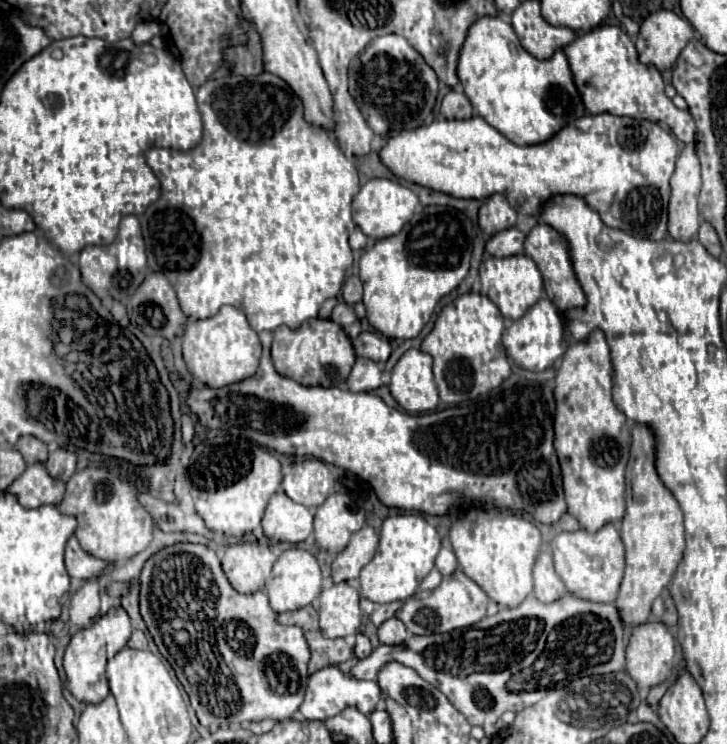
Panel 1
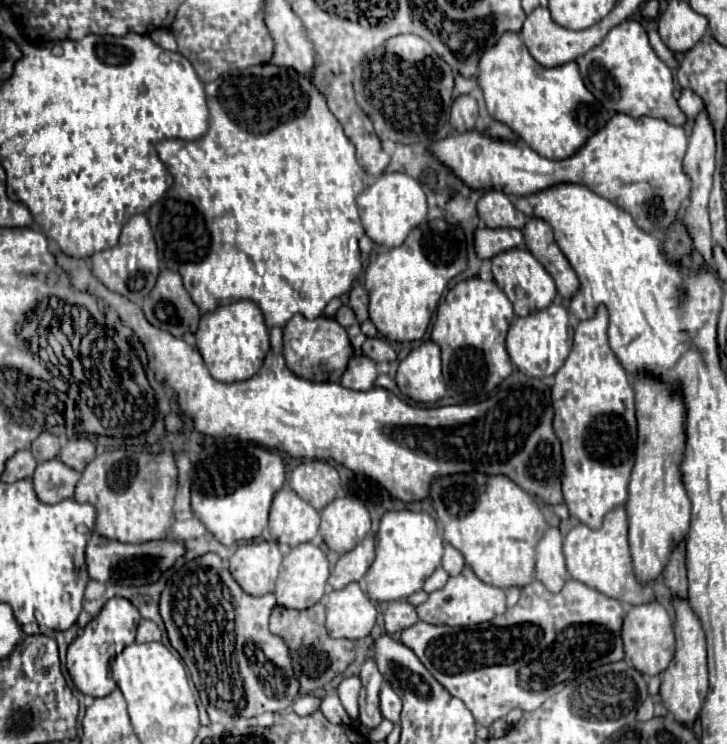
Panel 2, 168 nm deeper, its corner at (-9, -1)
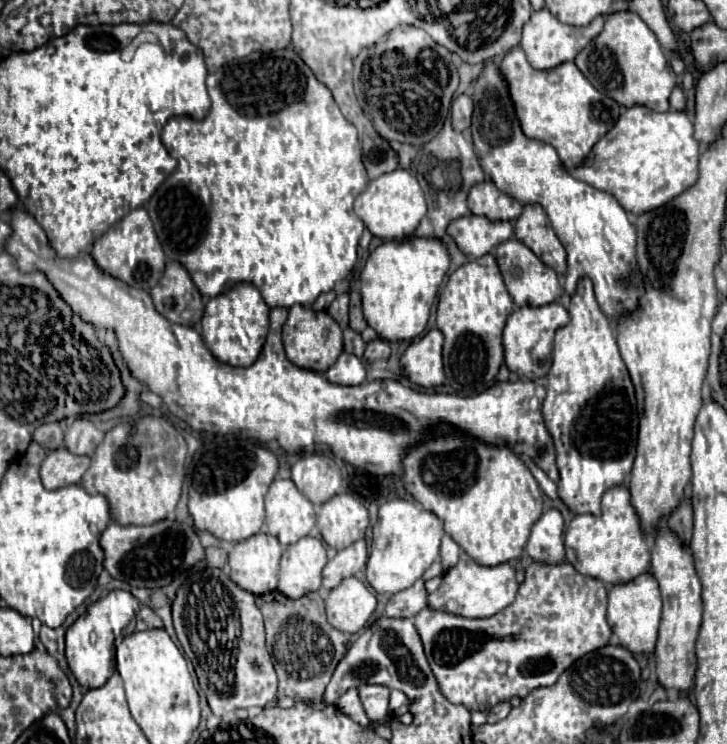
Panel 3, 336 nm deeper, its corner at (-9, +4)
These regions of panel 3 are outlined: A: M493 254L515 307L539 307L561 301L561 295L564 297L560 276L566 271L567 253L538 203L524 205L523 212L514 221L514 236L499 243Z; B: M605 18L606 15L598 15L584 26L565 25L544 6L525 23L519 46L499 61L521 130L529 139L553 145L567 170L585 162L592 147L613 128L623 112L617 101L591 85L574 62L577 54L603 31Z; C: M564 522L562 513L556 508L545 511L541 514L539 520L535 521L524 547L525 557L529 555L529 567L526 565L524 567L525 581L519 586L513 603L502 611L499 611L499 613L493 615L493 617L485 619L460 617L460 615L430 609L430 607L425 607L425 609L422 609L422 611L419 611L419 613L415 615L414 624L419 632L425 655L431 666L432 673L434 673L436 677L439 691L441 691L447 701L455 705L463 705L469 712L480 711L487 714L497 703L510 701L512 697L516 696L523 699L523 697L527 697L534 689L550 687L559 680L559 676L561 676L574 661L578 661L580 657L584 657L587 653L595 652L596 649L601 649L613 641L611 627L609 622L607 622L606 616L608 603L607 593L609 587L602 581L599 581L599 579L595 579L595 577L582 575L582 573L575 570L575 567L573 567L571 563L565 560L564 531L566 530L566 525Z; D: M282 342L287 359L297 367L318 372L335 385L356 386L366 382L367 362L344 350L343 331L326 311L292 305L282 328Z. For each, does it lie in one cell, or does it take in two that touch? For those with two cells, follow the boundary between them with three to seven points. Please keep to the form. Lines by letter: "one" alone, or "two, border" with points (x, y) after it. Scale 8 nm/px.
A: two, border (514, 236), (526, 244), (560, 275)
B: two, border (519, 45), (528, 62), (537, 69), (551, 68), (566, 60), (573, 62)
C: two, border (564, 560), (556, 563), (547, 563), (539, 560), (529, 561)
D: two, border (344, 350), (338, 355), (336, 361), (321, 373)

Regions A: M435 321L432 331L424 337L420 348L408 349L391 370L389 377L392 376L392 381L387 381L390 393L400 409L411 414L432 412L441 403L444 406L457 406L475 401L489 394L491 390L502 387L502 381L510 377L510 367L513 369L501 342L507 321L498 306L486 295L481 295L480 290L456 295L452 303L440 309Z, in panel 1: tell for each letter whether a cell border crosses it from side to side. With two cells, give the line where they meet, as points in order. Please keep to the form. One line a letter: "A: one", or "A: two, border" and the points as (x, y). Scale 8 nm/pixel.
A: two, border (419, 349), (426, 352), (432, 358), (432, 375), (440, 403)

